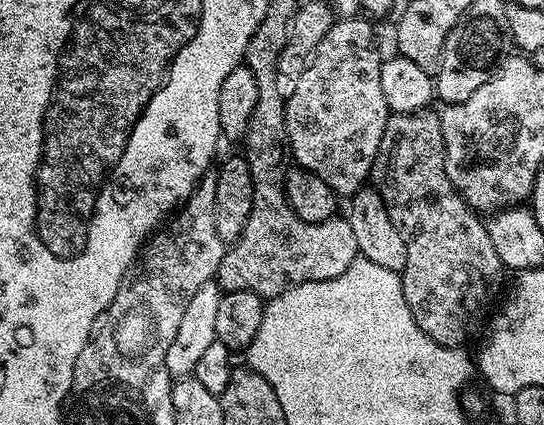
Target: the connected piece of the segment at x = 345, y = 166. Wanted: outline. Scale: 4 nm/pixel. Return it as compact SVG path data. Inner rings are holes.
M366 18L335 19L333 26L328 30L328 34L324 34L324 38L320 38L320 46L316 46L313 56L306 61L306 69L304 74L300 74L300 82L296 85L296 91L286 97L286 143L293 163L297 167L307 168L312 174L324 178L324 182L328 182L328 186L332 186L332 190L340 198L353 196L371 179L374 171L374 159L380 146L380 138L384 138L384 126L392 115L390 108L384 102L384 90L380 86L380 70L382 69L384 56L383 53L378 53L378 36L374 33L373 26L369 24L371 21L362 19Z

